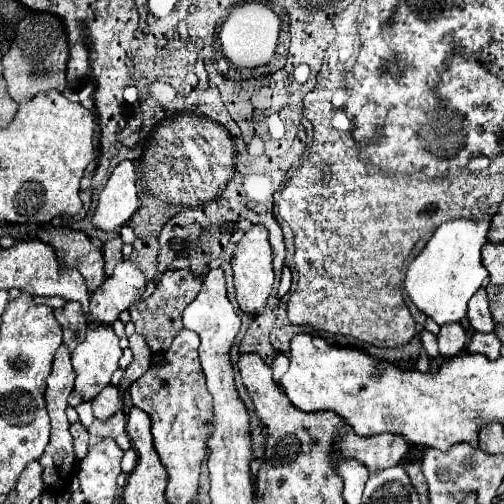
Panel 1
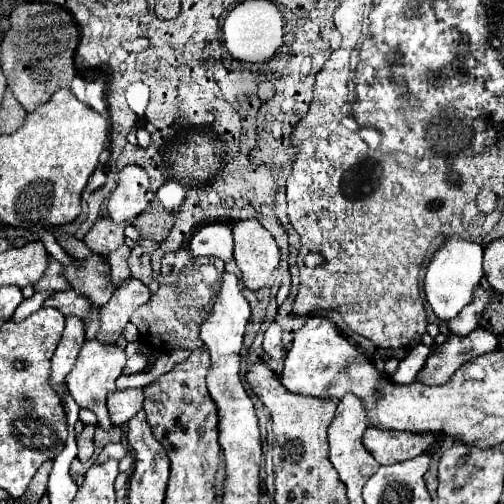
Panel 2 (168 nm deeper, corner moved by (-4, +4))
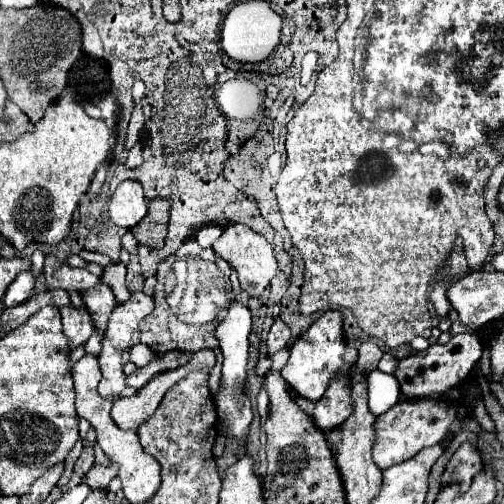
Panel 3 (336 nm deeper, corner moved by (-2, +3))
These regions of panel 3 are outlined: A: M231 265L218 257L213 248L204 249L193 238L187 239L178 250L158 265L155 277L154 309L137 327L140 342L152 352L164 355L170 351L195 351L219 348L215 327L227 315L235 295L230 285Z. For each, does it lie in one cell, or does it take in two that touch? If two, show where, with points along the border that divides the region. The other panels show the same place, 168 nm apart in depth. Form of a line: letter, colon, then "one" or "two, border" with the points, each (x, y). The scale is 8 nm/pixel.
A: one

